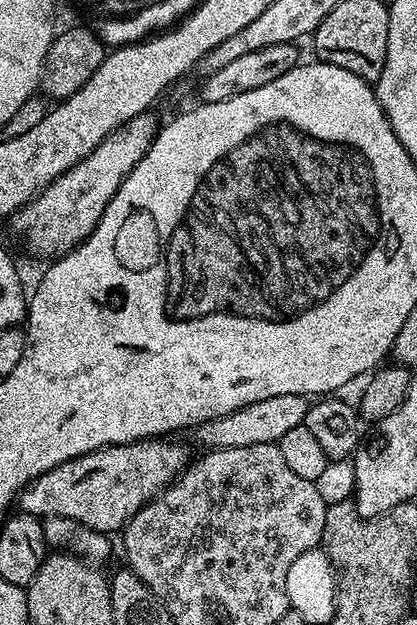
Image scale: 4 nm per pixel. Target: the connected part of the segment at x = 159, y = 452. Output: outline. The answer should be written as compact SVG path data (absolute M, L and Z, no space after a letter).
M153 438L150 440L138 440L135 444L111 444L109 448L99 448L97 452L90 452L87 456L79 456L74 458L70 462L62 462L62 466L58 466L54 470L50 470L46 474L39 476L37 480L33 480L31 485L24 489L18 497L18 508L22 512L31 512L32 515L41 518L49 516L61 516L64 519L73 519L74 522L84 524L86 527L93 528L94 531L114 534L114 532L119 533L123 529L124 525L128 523L129 520L134 518L134 514L138 514L138 510L142 510L144 504L148 504L155 498L159 496L185 468L188 467L190 463L190 455L180 444L171 444L171 439L168 438Z

